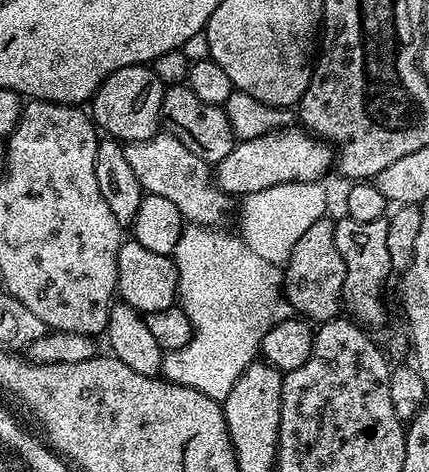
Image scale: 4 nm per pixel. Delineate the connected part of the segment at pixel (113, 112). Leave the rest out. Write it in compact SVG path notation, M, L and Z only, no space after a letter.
M129 65L118 69L102 82L92 98L93 120L103 134L119 142L146 141L159 132L163 92L162 80L154 74L153 68Z

